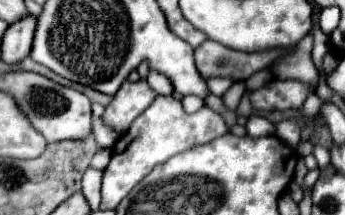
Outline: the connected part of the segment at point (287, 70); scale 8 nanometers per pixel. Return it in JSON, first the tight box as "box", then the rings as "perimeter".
{"box":[272,34,320,87],"perimeter":[[[308,34],[300,44],[296,44],[294,52],[278,58],[272,64],[272,72],[278,79],[300,80],[316,87],[320,76],[312,62],[312,34]]]}

